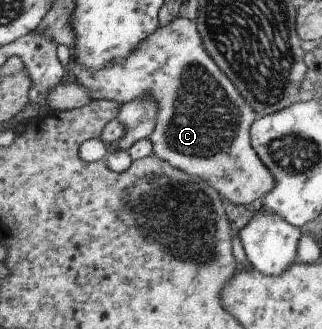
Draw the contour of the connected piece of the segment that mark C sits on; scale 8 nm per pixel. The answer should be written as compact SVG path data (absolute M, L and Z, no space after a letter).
M180 17L164 28L158 28L149 36L135 54L123 63L112 65L102 71L86 69L78 64L75 58L69 65L69 75L76 78L91 90L93 100L117 100L126 104L131 100L139 101L144 95L152 95L159 108L159 119L151 139L155 142L154 155L168 161L176 168L207 180L226 202L232 204L256 204L275 186L272 172L259 159L251 147L251 128L256 122L257 114L251 105L240 96L234 82L218 67L216 61L208 54L199 33L196 20Z

